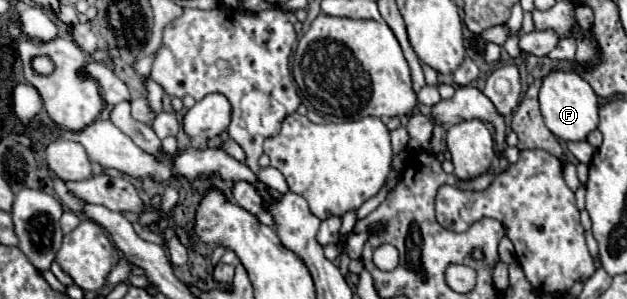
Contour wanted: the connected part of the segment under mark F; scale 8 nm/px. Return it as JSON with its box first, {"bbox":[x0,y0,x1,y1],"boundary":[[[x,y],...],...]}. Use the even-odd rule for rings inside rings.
{"bbox":[539,70,599,142],"boundary":[[[553,70],[543,78],[543,86],[539,90],[541,114],[545,118],[545,126],[563,142],[587,142],[589,132],[597,130],[599,124],[599,98],[593,88],[573,70]]]}

